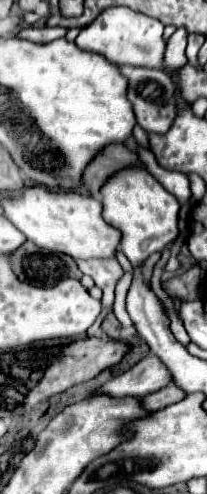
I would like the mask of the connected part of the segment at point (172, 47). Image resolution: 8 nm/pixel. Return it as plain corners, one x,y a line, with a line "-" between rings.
179,29
175,31
167,43
165,43
165,55
163,55
163,63
165,63
165,73
175,79
175,73
185,67
187,57
185,57
185,47
187,47
187,31

